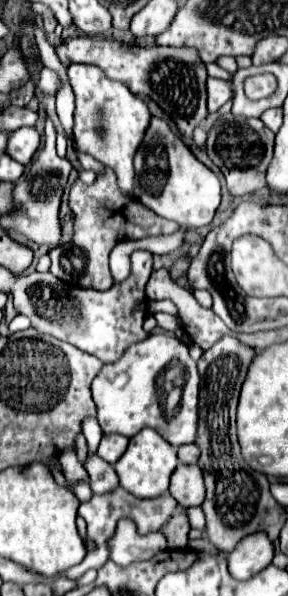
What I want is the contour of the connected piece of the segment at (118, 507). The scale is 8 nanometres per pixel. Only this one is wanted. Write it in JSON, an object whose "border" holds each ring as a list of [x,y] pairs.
{"border":[[[117,488],[115,492],[111,494],[101,494],[101,496],[93,496],[89,502],[81,504],[79,506],[79,516],[85,518],[87,522],[87,540],[95,544],[93,550],[87,550],[85,558],[81,564],[73,566],[69,572],[63,572],[61,576],[69,578],[69,580],[77,580],[81,578],[89,568],[101,568],[107,560],[109,560],[109,540],[113,538],[113,532],[115,532],[115,526],[117,526],[117,520],[121,518],[129,518],[137,524],[137,532],[141,534],[149,534],[149,532],[157,532],[163,528],[163,524],[171,518],[171,514],[175,512],[177,508],[177,500],[173,500],[173,496],[169,494],[163,494],[159,498],[151,498],[151,500],[141,500],[141,498],[135,498],[133,494],[125,492],[123,488]]]}

